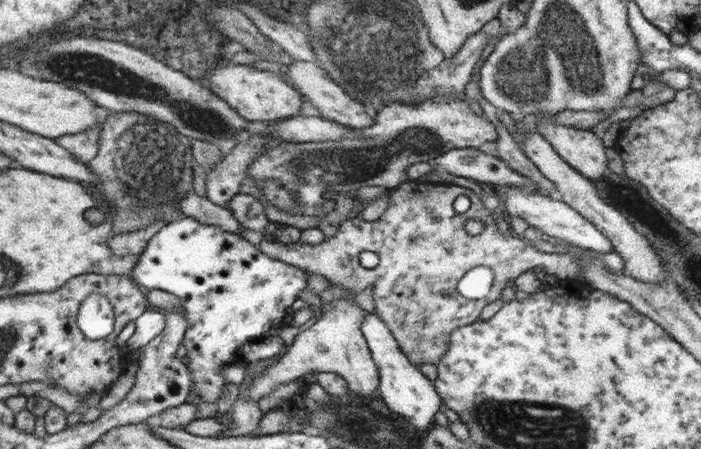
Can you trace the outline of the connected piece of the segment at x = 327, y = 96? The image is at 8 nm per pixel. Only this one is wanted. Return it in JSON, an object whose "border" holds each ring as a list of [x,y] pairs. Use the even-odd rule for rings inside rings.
{"border":[[[293,59],[290,67],[285,69],[283,77],[301,92],[305,100],[311,101],[325,119],[348,128],[368,128],[374,125],[375,117],[369,116],[369,110],[349,94],[344,86],[338,85],[319,62],[306,63],[306,60]]]}

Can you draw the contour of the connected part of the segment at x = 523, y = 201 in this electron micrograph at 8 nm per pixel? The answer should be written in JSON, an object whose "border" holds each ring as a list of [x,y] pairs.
{"border":[[[510,188],[504,196],[504,212],[510,216],[519,216],[525,220],[532,228],[541,230],[544,237],[554,241],[556,239],[569,242],[574,246],[580,246],[586,250],[595,250],[601,253],[611,253],[614,251],[613,243],[604,233],[586,220],[581,214],[578,214],[570,205],[560,199],[550,198],[535,192],[530,192],[526,188]]]}

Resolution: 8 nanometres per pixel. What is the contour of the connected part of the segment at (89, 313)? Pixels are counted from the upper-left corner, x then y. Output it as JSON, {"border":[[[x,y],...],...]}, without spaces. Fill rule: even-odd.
{"border":[[[95,292],[81,307],[81,329],[90,340],[103,340],[116,330],[116,311],[113,301]]]}

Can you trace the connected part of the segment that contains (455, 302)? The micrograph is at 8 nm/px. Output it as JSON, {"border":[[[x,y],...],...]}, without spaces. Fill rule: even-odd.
{"border":[[[408,180],[406,183],[401,183],[394,190],[391,190],[388,196],[388,209],[384,211],[384,214],[375,221],[367,221],[362,219],[360,216],[353,217],[352,219],[346,220],[344,223],[340,225],[340,230],[336,231],[334,237],[328,238],[324,244],[304,244],[303,242],[295,242],[295,243],[282,243],[270,236],[266,236],[261,243],[261,249],[268,253],[272,257],[276,257],[278,260],[286,261],[288,264],[297,265],[298,268],[306,269],[308,271],[317,272],[322,276],[328,277],[330,282],[333,285],[340,286],[341,288],[346,288],[351,290],[351,292],[360,294],[362,290],[366,290],[366,288],[372,288],[372,296],[374,298],[374,306],[375,312],[382,317],[387,326],[391,329],[392,336],[394,339],[398,341],[398,345],[400,345],[401,350],[404,351],[405,355],[408,356],[408,359],[412,361],[415,365],[421,365],[426,363],[436,364],[440,362],[442,355],[448,351],[449,345],[452,340],[453,332],[457,330],[457,328],[465,327],[469,324],[474,324],[477,321],[480,321],[480,314],[482,314],[483,306],[490,304],[490,302],[494,302],[494,300],[498,300],[501,298],[502,290],[506,288],[506,284],[514,284],[519,283],[519,279],[521,275],[524,275],[526,272],[530,272],[534,266],[542,266],[544,267],[544,271],[547,274],[554,274],[558,279],[578,279],[579,270],[581,270],[581,262],[574,256],[574,254],[569,253],[567,256],[560,253],[546,253],[542,252],[542,248],[534,247],[534,244],[530,244],[530,240],[522,240],[522,236],[515,236],[511,231],[507,230],[504,223],[500,219],[499,213],[495,211],[491,211],[486,208],[485,201],[482,200],[482,194],[479,193],[478,189],[475,188],[470,183],[464,183],[460,181],[456,182],[447,182],[442,181],[440,183],[430,183],[429,181],[416,181],[416,180]],[[464,195],[470,199],[472,206],[464,213],[456,213],[453,208],[453,203],[458,198],[458,196]],[[468,219],[478,219],[481,220],[484,224],[484,231],[479,233],[478,235],[471,236],[468,235],[464,229],[464,225]],[[364,250],[370,250],[370,252],[375,252],[378,255],[379,263],[375,268],[365,268],[360,265],[360,261],[358,259],[358,255],[360,252],[364,252]],[[476,266],[486,266],[492,269],[494,273],[494,282],[492,283],[492,288],[486,297],[481,298],[480,300],[470,300],[462,294],[459,293],[457,289],[458,281],[472,268]]]}

